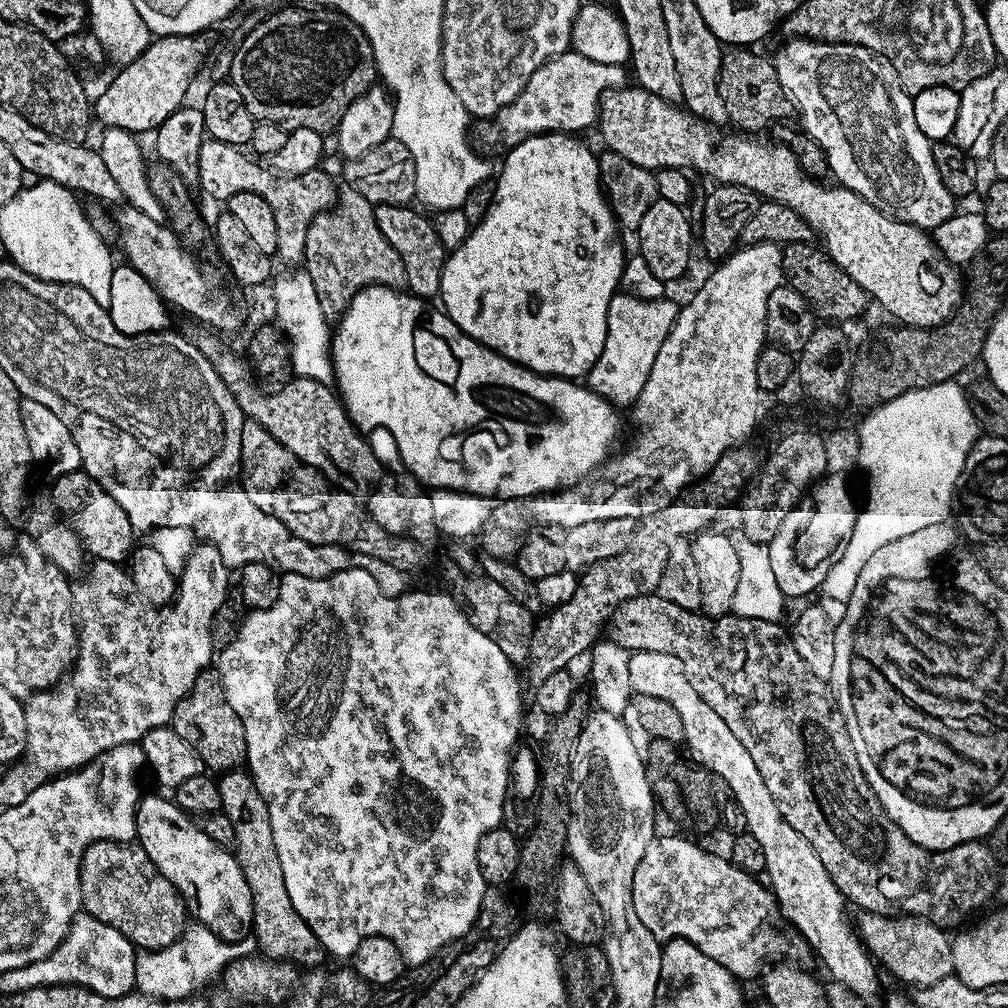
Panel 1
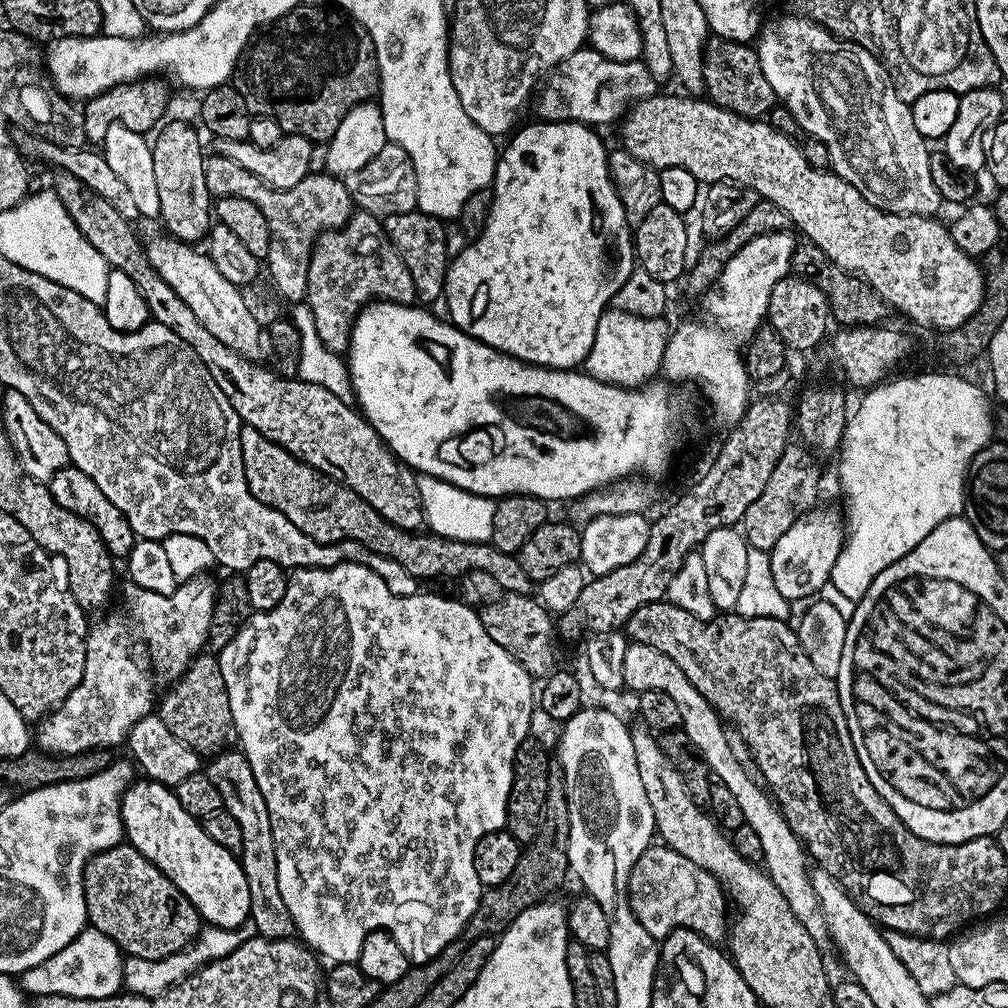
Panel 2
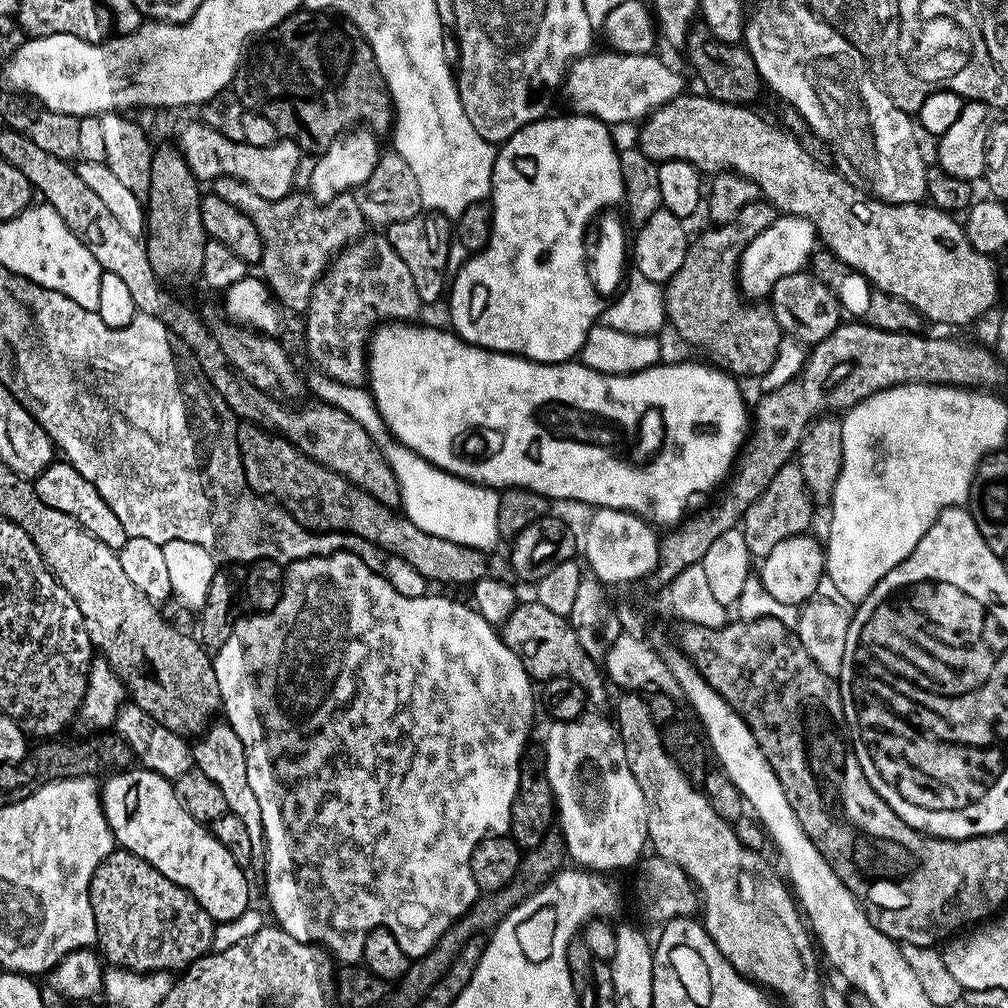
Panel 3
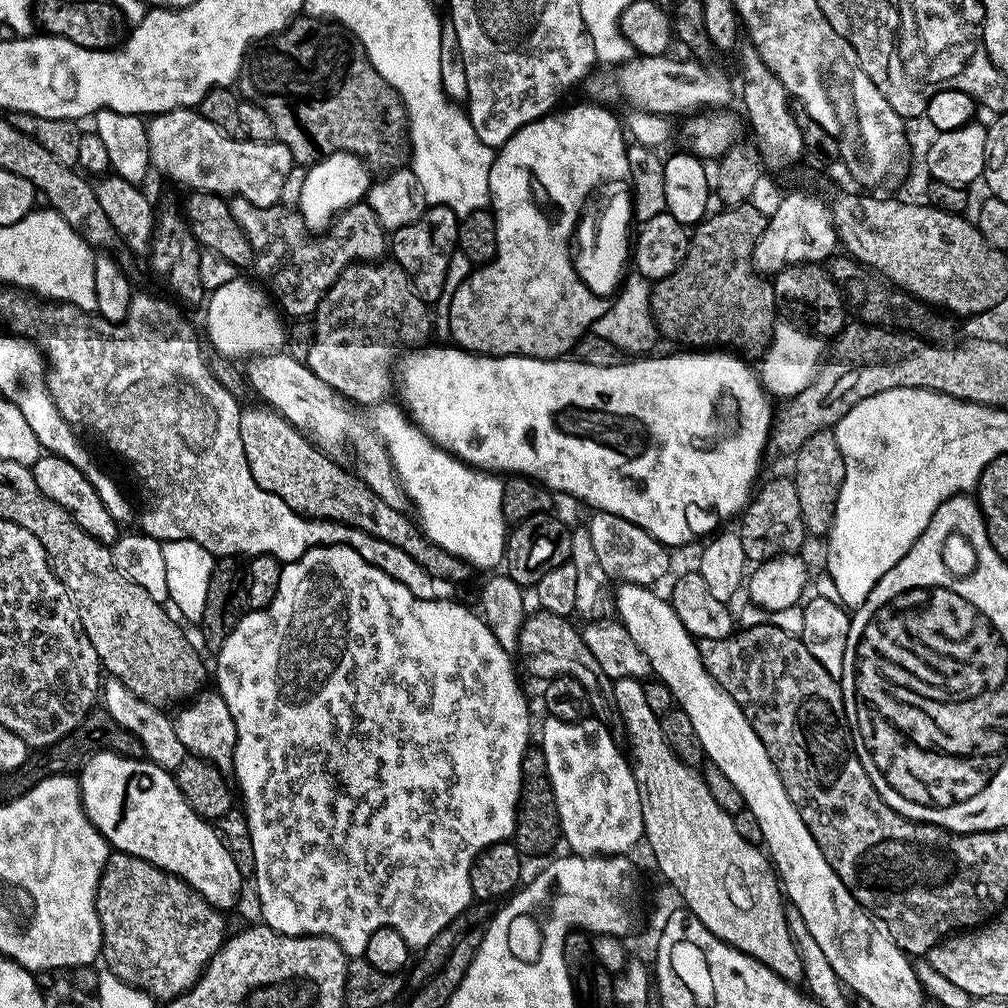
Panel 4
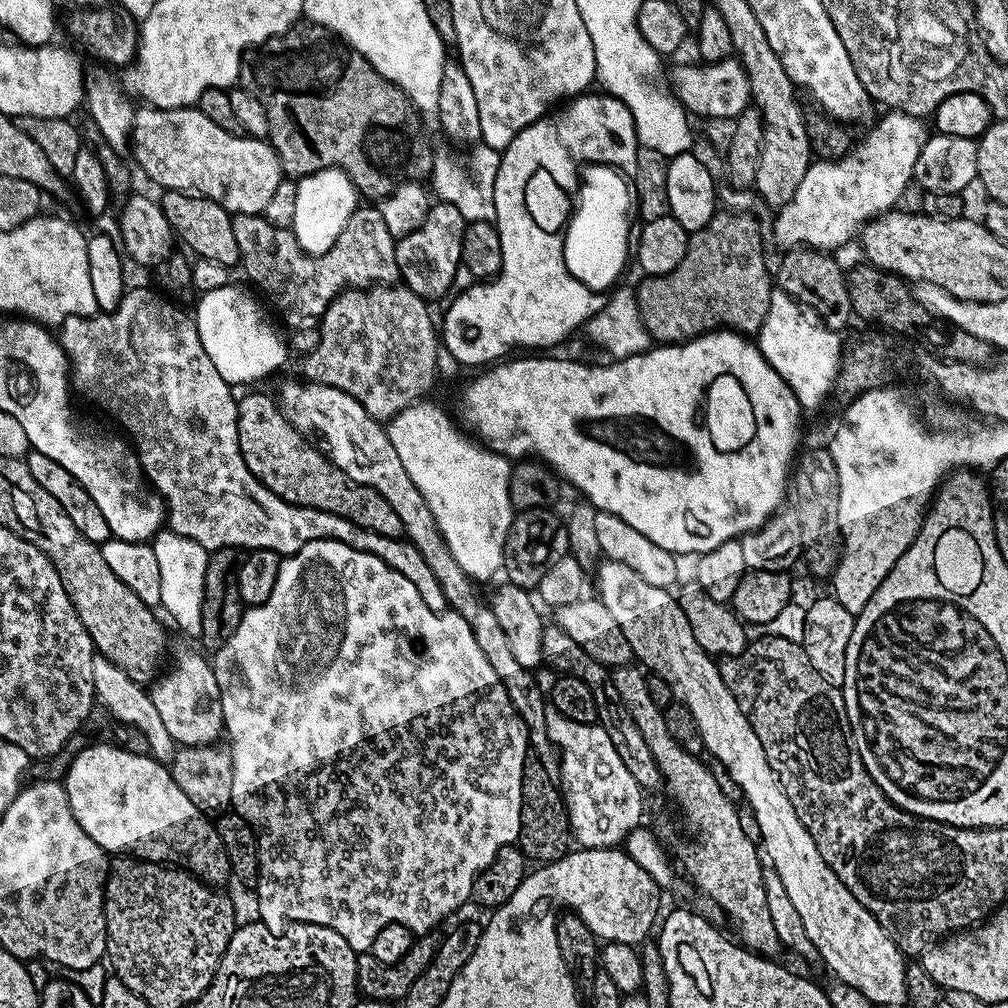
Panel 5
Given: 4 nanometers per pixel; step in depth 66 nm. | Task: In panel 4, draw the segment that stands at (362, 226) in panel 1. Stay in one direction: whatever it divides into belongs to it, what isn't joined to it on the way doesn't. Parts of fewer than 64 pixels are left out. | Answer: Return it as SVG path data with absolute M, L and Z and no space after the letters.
M352 262L344 267L342 274L326 290L322 302L314 313L312 329L312 345L306 361L308 369L326 386L340 393L353 405L373 406L387 401L394 392L394 365L398 360L399 350L411 350L423 345L432 328L432 320L428 317L429 305L414 290L412 280L395 262Z

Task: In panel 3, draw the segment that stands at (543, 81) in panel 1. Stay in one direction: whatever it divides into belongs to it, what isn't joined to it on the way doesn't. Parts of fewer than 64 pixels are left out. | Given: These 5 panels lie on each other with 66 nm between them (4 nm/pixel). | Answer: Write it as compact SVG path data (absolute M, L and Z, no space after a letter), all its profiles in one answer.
M603 51L579 56L564 76L562 92L568 95L573 113L593 116L609 126L624 124L627 120L640 122L655 108L661 108L685 91L683 78L670 65L663 64L656 54L639 56Z

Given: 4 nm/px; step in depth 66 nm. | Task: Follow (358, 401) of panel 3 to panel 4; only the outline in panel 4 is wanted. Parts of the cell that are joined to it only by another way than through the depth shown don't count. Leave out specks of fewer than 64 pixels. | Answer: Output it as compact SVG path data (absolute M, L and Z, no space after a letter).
M387 400L380 404L373 405L368 413L368 420L373 432L377 437L383 442L387 447L387 452L391 456L391 462L395 466L395 472L397 474L397 480L402 484L404 492L407 494L413 509L418 510L416 513L418 522L421 526L421 532L428 540L434 542L438 546L442 546L444 550L448 553L452 553L455 556L463 558L467 561L471 567L482 568L488 570L490 568L496 567L499 563L503 563L507 553L507 533L508 533L508 523L502 514L502 494L504 493L503 481L493 473L483 472L480 469L475 469L471 465L465 464L464 461L457 459L452 453L448 453L443 448L437 447L435 443L415 423L411 421L408 414L404 411L403 407L400 407L397 403L396 405L392 404L393 401Z

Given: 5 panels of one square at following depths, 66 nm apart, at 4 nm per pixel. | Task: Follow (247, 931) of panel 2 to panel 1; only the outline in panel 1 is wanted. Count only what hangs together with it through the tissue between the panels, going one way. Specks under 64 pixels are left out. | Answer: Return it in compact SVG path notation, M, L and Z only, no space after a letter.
M192 922L185 927L184 933L170 946L144 950L136 957L136 988L143 995L155 996L157 1000L187 1000L195 997L199 988L204 988L212 979L219 977L234 960L249 955L247 943L221 940L205 924Z

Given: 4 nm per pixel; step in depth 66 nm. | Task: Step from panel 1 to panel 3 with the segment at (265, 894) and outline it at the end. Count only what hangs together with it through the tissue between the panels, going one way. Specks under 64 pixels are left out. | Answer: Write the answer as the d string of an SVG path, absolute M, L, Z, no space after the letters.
M213 722L195 737L191 749L194 767L206 774L206 778L210 778L210 782L214 782L218 790L222 790L228 803L228 811L242 818L246 830L250 830L253 842L259 841L264 834L262 810L258 810L258 798L254 798L254 790L250 790L250 784L246 782L246 752L242 746L242 738L234 734L227 722Z

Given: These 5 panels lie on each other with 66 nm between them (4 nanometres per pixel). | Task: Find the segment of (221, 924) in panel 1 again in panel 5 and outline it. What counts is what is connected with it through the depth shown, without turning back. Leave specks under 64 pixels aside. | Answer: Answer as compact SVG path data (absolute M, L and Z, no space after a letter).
M96 742L76 755L62 783L78 826L82 826L82 830L86 830L86 834L94 838L94 842L98 842L105 853L120 852L116 854L131 854L141 860L167 862L191 872L212 886L223 885L220 883L229 879L226 850L222 846L222 838L218 838L215 823L200 812L198 806L186 798L186 794L182 794L171 771L160 761L152 759L151 755L130 754L112 744Z

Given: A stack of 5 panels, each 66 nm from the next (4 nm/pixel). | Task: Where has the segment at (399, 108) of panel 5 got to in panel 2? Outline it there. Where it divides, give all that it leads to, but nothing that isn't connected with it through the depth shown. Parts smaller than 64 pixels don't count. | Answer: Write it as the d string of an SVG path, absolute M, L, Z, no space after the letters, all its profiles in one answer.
M301 3L300 7L290 10L282 18L278 18L272 24L267 25L263 30L257 31L256 35L248 41L244 48L244 52L238 58L236 70L234 73L234 83L238 94L242 94L248 111L253 116L268 116L271 120L276 120L278 126L286 134L294 136L305 136L307 140L313 142L327 142L332 139L334 130L338 130L338 126L342 122L342 118L346 118L346 114L350 108L359 104L371 101L373 97L380 91L380 73L376 67L376 51L374 50L374 42L370 38L370 34L351 16L339 11L323 12L316 4Z

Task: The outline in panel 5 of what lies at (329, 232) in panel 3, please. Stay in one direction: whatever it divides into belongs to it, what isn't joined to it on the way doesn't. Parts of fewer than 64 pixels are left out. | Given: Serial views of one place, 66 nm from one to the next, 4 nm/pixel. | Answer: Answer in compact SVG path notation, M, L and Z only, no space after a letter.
M357 207L356 212L350 214L346 226L342 226L338 242L334 242L334 246L321 256L309 256L302 246L298 246L291 227L279 228L268 218L264 214L233 215L234 238L238 238L240 264L245 274L268 295L269 302L291 326L300 326L323 316L339 292L364 290L377 284L395 284L400 280L396 261L397 237L386 230L379 207Z

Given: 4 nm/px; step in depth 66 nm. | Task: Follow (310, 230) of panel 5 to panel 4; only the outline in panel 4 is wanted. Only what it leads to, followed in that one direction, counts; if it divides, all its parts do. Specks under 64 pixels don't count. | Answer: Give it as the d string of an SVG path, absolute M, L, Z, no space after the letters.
M353 152L327 153L324 159L311 165L305 172L308 173L300 184L298 211L304 225L313 233L323 233L351 204L361 203L368 195L370 169Z

